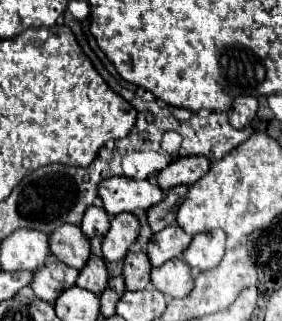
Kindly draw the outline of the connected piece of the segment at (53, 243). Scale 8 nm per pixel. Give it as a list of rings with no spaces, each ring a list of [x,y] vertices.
[[[65,224],[49,236],[49,248],[55,258],[71,268],[81,270],[91,256],[91,242],[81,234],[79,226]]]

